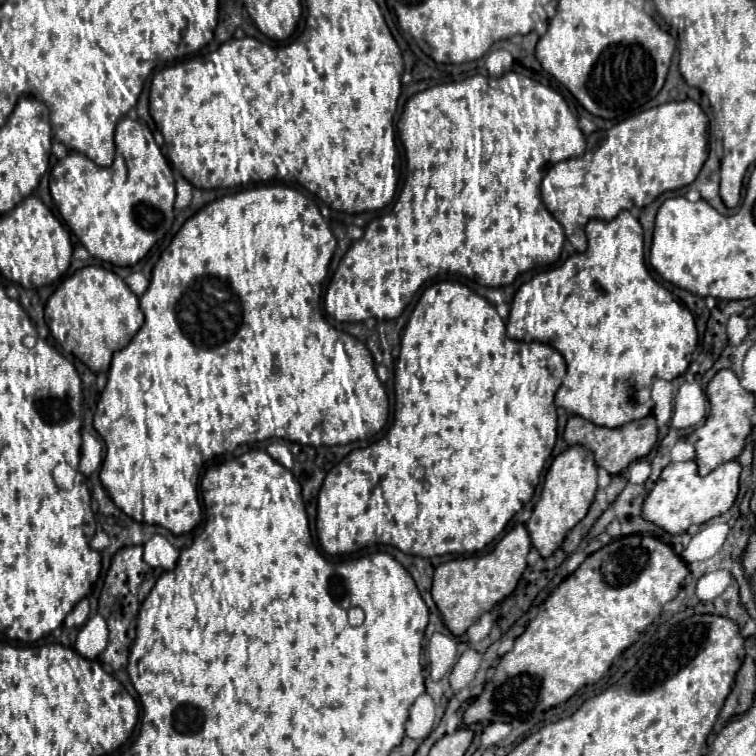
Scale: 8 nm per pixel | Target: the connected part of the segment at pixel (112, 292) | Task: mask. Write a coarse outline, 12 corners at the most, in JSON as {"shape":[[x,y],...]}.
{"shape":[[84,267],[48,299],[46,323],[94,373],[144,325],[118,275]]}

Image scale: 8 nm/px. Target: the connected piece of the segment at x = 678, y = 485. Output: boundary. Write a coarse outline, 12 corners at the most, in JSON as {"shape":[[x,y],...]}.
{"shape":[[670,463],[642,515],[680,535],[734,505],[742,467]]}

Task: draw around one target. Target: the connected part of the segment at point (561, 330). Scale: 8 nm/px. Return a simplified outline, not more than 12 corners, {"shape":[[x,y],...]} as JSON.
{"shape":[[630,211],[514,295],[566,359],[556,405],[616,429],[684,375],[694,317]]}

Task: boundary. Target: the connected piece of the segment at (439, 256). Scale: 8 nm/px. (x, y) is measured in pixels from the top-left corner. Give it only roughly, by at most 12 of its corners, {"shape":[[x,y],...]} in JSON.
{"shape":[[520,73],[408,99],[408,179],[324,307],[396,319],[434,277],[552,265],[544,173],[582,157]]}

